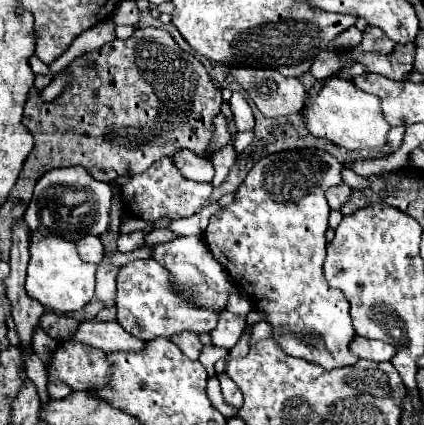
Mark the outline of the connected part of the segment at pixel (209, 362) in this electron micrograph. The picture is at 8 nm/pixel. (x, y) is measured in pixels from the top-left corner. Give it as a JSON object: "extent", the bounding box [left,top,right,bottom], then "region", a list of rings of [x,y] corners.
{"extent":[199,346,229,377],"region":[[[203,346],[203,350],[201,350],[201,356],[199,356],[199,362],[207,368],[207,374],[209,377],[215,376],[215,362],[219,360],[219,358],[225,358],[225,356],[229,356],[229,352],[227,350],[223,350],[223,348],[215,348],[215,346]]]}

